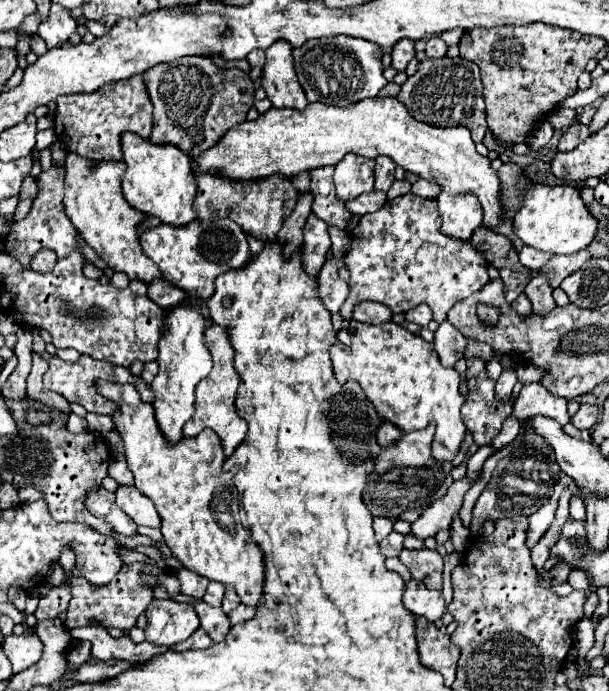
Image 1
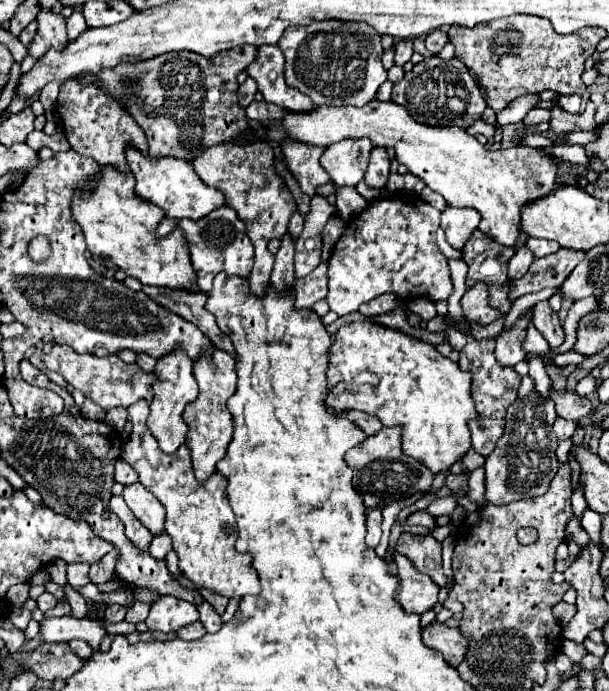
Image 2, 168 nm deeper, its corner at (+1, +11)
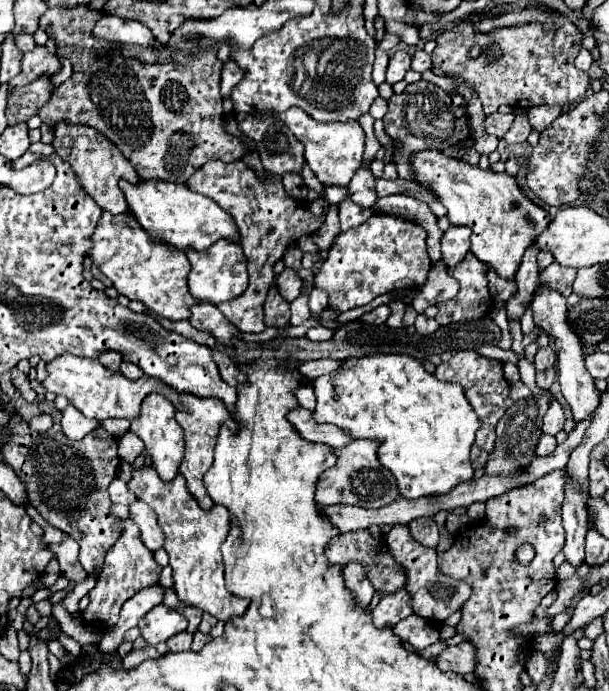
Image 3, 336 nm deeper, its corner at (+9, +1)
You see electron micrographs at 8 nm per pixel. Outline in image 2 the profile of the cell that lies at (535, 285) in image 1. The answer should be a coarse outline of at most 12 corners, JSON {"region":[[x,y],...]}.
{"region":[[548,301],[534,305],[532,323],[552,349],[564,343],[564,329]]}

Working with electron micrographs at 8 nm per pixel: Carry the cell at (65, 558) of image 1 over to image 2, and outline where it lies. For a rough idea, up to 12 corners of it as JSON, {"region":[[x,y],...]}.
{"region":[[66,561],[48,567],[52,581],[66,587]]}

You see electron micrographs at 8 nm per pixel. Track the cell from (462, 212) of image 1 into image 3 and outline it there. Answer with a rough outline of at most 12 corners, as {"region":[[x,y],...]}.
{"region":[[470,227],[442,235],[442,261],[452,267],[470,251]]}

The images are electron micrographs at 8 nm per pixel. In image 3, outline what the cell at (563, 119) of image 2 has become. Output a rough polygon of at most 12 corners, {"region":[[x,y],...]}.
{"region":[[552,105],[532,107],[528,119],[536,131],[548,129],[562,113]]}

